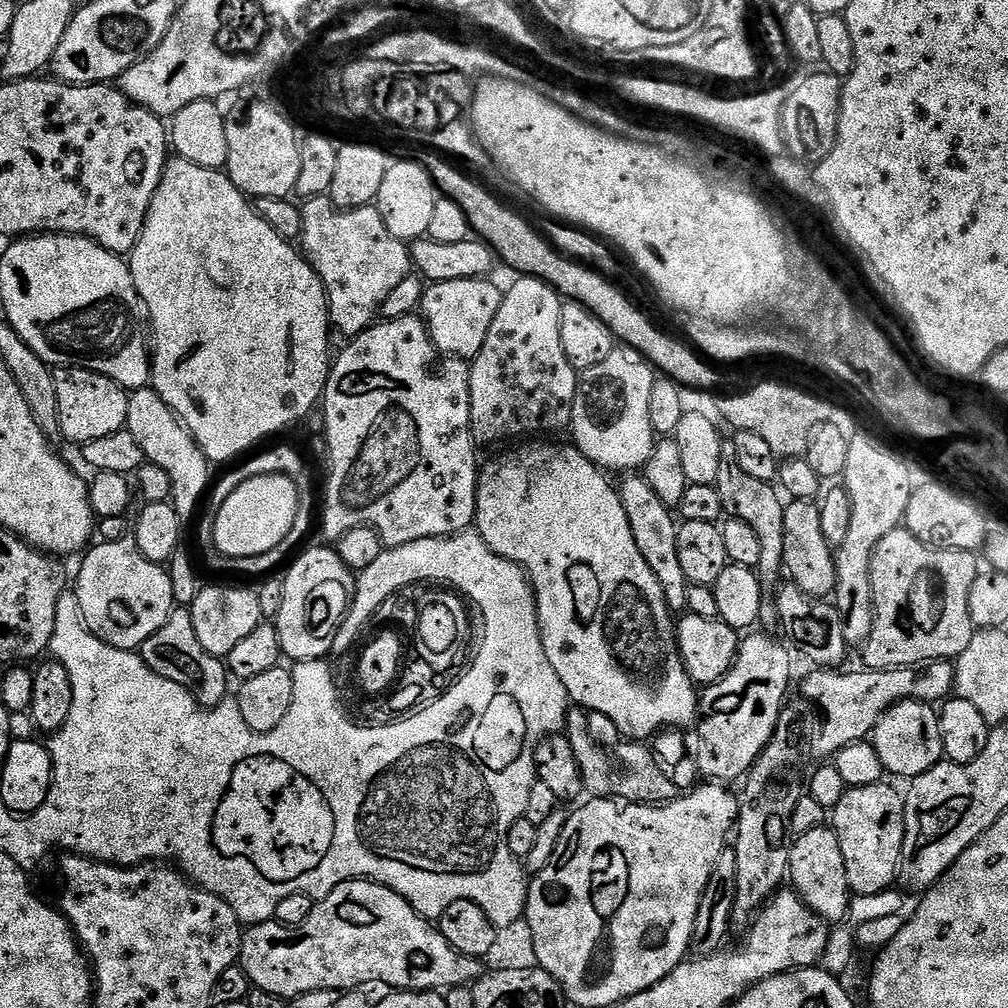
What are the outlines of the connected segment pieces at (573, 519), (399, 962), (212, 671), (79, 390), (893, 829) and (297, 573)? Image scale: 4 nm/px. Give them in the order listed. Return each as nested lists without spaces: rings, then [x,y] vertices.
[[[532,442],[527,446],[520,446],[517,452],[508,452],[488,465],[481,467],[476,481],[476,518],[475,531],[502,558],[514,562],[528,574],[532,585],[532,592],[536,596],[536,609],[540,623],[540,637],[542,646],[546,650],[546,658],[550,658],[550,666],[554,666],[554,674],[562,678],[562,686],[566,686],[569,701],[589,713],[597,712],[605,716],[618,731],[621,737],[632,742],[644,742],[655,737],[657,732],[665,730],[684,730],[687,724],[695,725],[698,720],[698,688],[693,684],[690,674],[680,657],[680,647],[676,641],[676,624],[674,613],[666,602],[666,594],[646,558],[642,558],[642,550],[638,550],[638,542],[634,542],[634,534],[630,530],[630,522],[626,518],[626,510],[622,510],[620,493],[611,484],[609,477],[601,469],[590,462],[590,458],[583,456],[575,446],[563,448],[556,442]]]
[[[361,879],[348,880],[336,887],[325,900],[313,903],[310,918],[302,926],[288,928],[275,922],[251,925],[240,937],[238,963],[253,986],[285,998],[306,994],[306,990],[334,990],[344,994],[378,980],[396,986],[398,990],[436,992],[471,985],[482,975],[481,961],[454,950],[454,946],[442,938],[439,927],[425,916],[418,915],[402,894],[372,880]]]
[[[180,606],[172,611],[169,620],[148,641],[141,645],[138,654],[144,659],[146,666],[150,666],[150,670],[162,674],[162,678],[170,678],[170,682],[178,682],[178,686],[185,688],[196,699],[201,708],[217,708],[229,695],[228,680],[230,681],[230,673],[225,661],[221,657],[210,654],[202,647],[202,642],[198,642],[198,634],[194,630],[194,618],[187,607],[182,608]]]
[[[67,366],[61,367],[55,377],[60,436],[63,439],[73,440],[77,446],[83,446],[94,442],[94,438],[106,438],[106,434],[119,432],[127,425],[129,393],[110,378],[85,368]]]
[[[881,782],[874,786],[849,788],[844,793],[842,802],[838,802],[838,806],[831,809],[830,827],[836,833],[838,846],[842,846],[848,886],[855,895],[878,894],[880,891],[891,889],[897,883],[904,845],[904,802],[905,797],[901,793],[899,796],[888,782]]]
[[[324,547],[328,548],[301,551],[291,561],[287,569],[289,572],[282,576],[284,601],[274,617],[274,623],[278,630],[281,653],[287,659],[289,656],[289,661],[292,662],[325,659],[331,653],[332,643],[337,639],[337,630],[348,615],[350,585],[353,583],[354,573],[346,566],[346,562],[342,562],[335,547]]]

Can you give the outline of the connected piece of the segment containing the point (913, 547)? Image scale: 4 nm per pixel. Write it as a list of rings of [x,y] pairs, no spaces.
[[[896,528],[874,550],[870,582],[874,586],[874,626],[870,638],[862,645],[863,667],[868,670],[881,668],[911,668],[929,660],[952,660],[960,656],[970,638],[974,625],[970,618],[970,586],[978,575],[977,557],[970,552],[952,552],[949,548],[932,548],[918,542],[907,528]]]

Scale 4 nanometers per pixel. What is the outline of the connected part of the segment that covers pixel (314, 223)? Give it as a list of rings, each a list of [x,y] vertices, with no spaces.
[[[315,196],[312,200],[303,201],[300,213],[302,234],[298,244],[304,259],[324,284],[324,293],[328,296],[328,318],[331,327],[335,331],[337,328],[344,338],[362,334],[367,328],[372,327],[380,316],[380,307],[382,302],[386,302],[386,298],[390,298],[390,290],[394,290],[398,282],[402,282],[402,278],[410,275],[412,257],[409,245],[394,238],[394,234],[386,230],[386,222],[382,222],[382,214],[375,206],[343,209],[333,204],[328,196]]]

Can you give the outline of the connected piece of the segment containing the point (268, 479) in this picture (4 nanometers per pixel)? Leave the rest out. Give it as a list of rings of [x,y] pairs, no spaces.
[[[275,472],[265,476],[249,476],[222,502],[218,518],[214,522],[216,549],[224,556],[250,558],[266,554],[291,534],[298,518],[298,486],[289,476]]]

